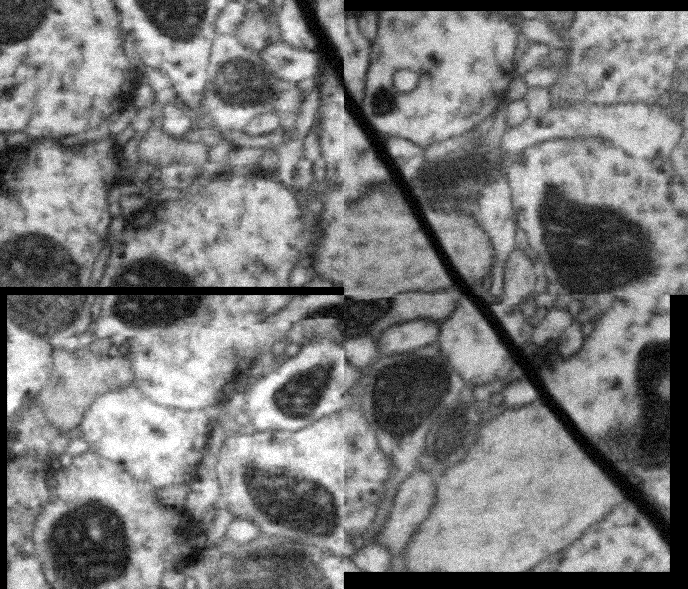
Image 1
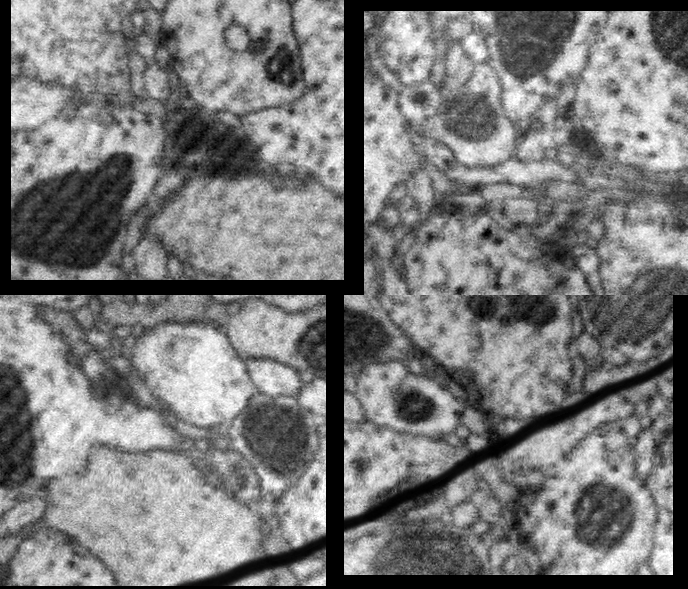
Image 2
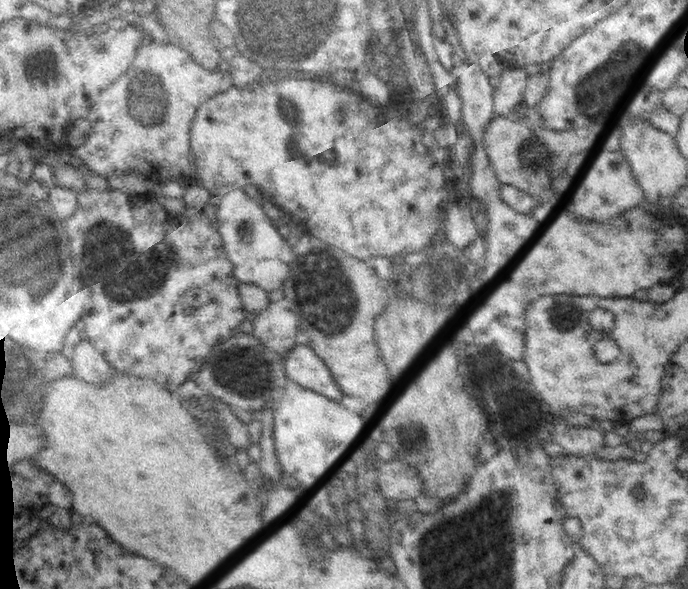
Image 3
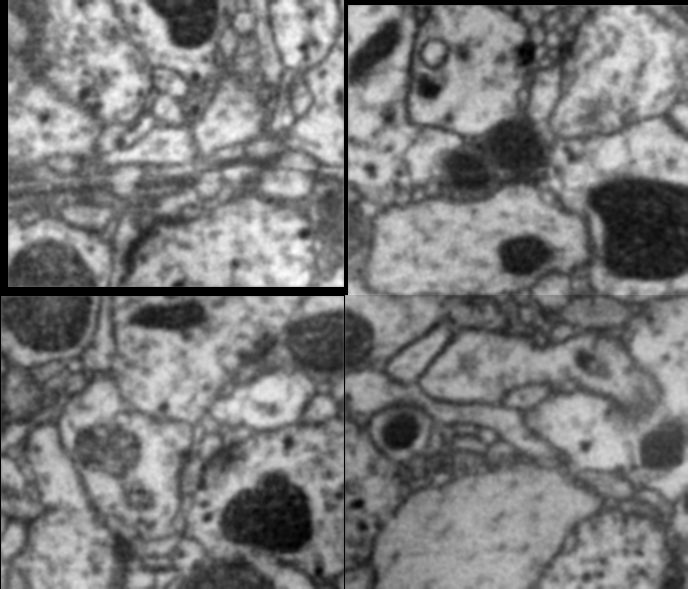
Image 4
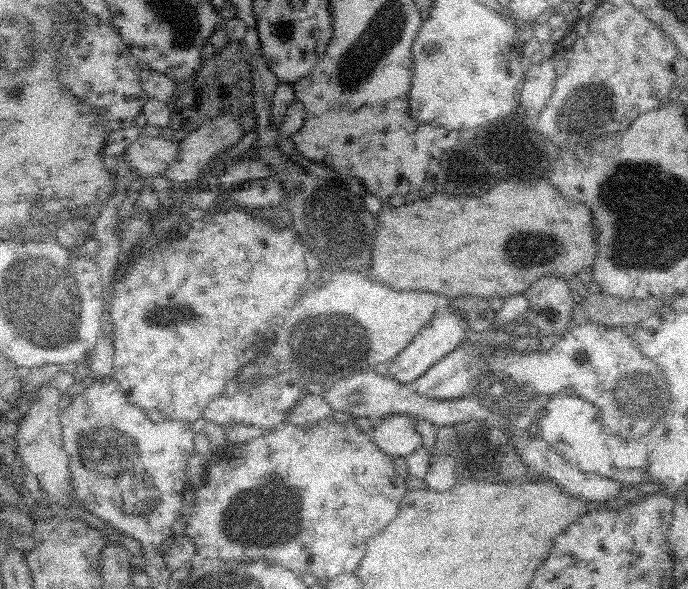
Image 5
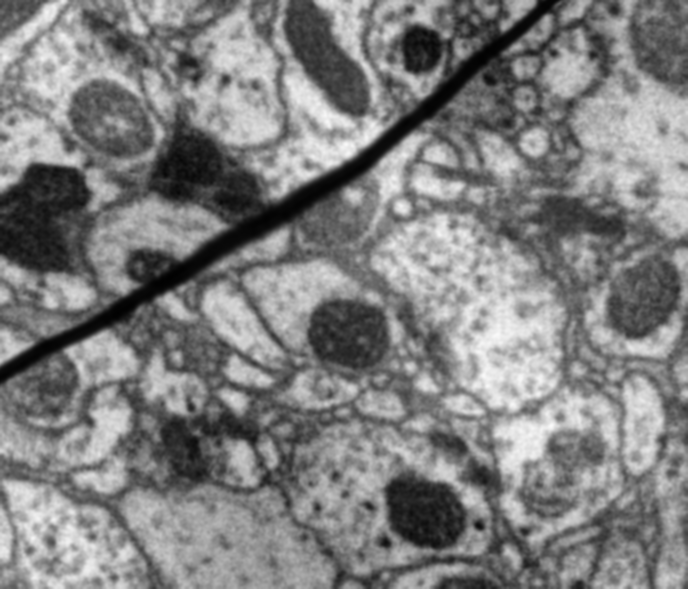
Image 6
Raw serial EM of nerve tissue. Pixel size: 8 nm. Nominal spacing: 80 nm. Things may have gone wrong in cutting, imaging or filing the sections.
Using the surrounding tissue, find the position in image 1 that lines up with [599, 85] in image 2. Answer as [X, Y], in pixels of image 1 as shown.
[103, 53]

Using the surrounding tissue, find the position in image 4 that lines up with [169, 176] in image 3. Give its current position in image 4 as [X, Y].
[185, 443]

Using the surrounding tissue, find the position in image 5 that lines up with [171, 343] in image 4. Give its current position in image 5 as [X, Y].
[170, 342]

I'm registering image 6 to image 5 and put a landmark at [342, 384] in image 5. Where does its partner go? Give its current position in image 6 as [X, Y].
[338, 374]

